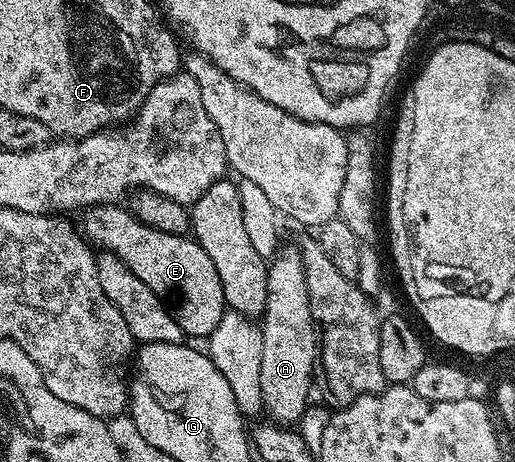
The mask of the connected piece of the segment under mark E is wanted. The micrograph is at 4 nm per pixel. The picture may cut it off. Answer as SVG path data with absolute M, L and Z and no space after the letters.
M108 203L86 210L82 214L81 232L83 236L92 246L103 245L99 247L121 258L129 267L129 271L133 271L133 275L137 279L141 279L141 283L145 283L145 287L149 287L149 291L153 291L165 302L167 308L171 310L171 316L181 326L188 338L210 338L211 332L215 330L217 323L221 323L225 312L221 279L217 275L217 267L213 267L213 259L209 259L209 255L205 255L205 251L199 246L198 241L190 236L157 231L138 221L130 208L118 209L119 207L118 204Z

